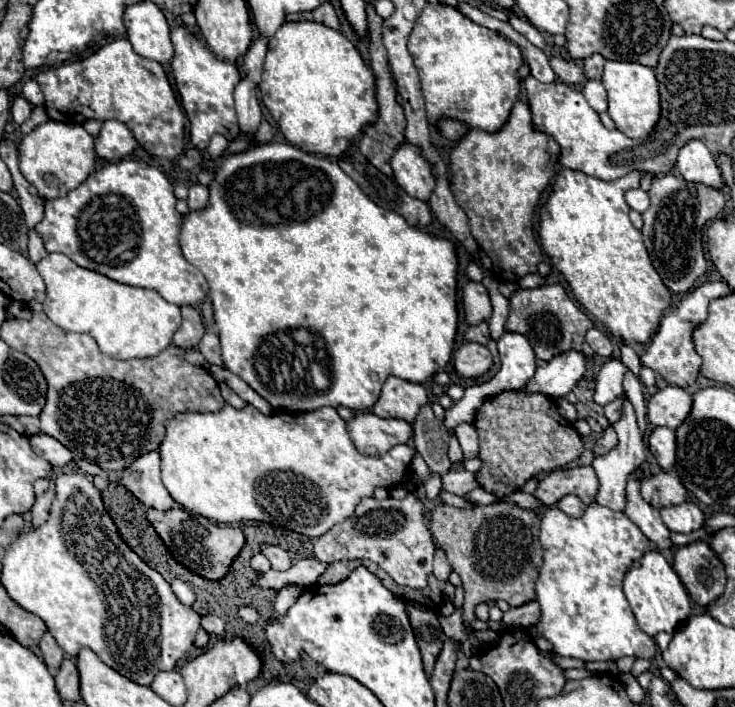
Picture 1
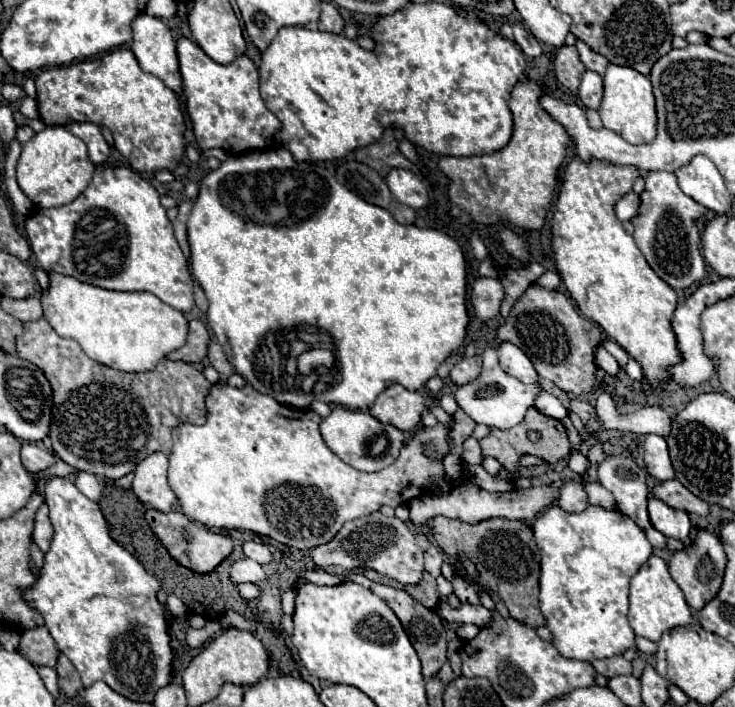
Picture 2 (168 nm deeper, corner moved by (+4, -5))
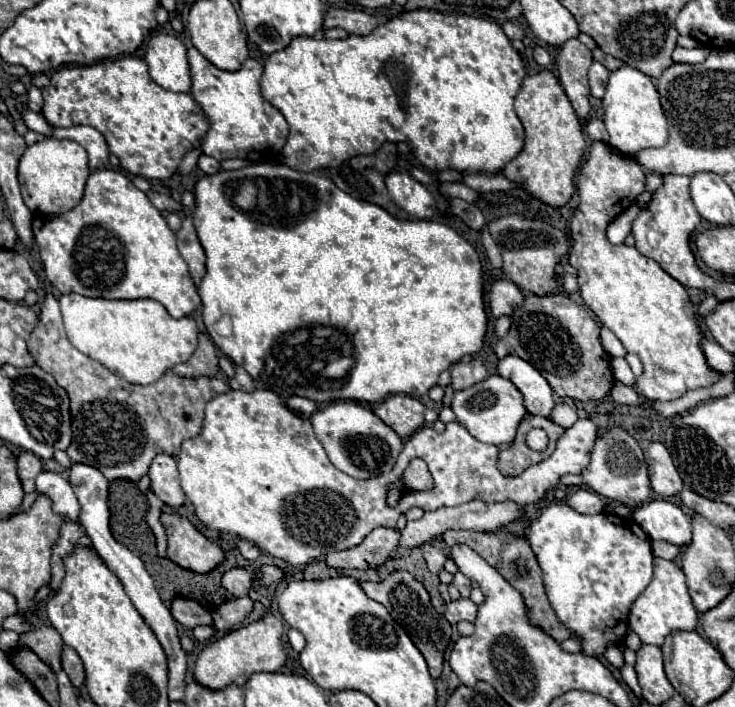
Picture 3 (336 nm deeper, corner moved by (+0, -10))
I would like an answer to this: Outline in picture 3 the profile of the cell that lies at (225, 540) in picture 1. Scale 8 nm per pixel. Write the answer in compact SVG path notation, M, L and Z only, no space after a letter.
M162 514L160 522L168 536L168 558L178 566L206 574L224 560L224 550L200 534L184 516Z

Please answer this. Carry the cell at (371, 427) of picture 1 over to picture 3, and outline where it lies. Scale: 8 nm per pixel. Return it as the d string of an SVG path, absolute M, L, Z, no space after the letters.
M340 400L332 402L324 408L320 408L310 418L316 438L320 444L324 444L324 450L330 458L330 462L354 478L376 478L384 472L390 472L398 460L398 454L402 452L402 438L394 434L372 410L360 406L352 400Z

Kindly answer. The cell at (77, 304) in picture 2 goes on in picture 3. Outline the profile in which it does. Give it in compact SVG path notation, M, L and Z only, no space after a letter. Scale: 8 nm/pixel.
M70 292L60 296L60 310L70 344L132 384L156 382L168 368L186 362L198 344L196 322L172 318L156 300L106 300Z

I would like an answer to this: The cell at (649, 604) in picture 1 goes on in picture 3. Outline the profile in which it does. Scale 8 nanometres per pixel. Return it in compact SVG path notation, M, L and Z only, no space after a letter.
M654 558L654 576L648 588L636 598L630 610L630 628L640 636L642 644L662 646L664 638L674 630L694 630L698 624L698 612L688 596L684 572L670 560Z

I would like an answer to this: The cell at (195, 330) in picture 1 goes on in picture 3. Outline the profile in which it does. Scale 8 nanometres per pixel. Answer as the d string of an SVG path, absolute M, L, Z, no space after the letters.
M198 334L198 348L192 358L184 364L176 364L174 372L178 376L214 376L218 372L216 346L208 334Z

